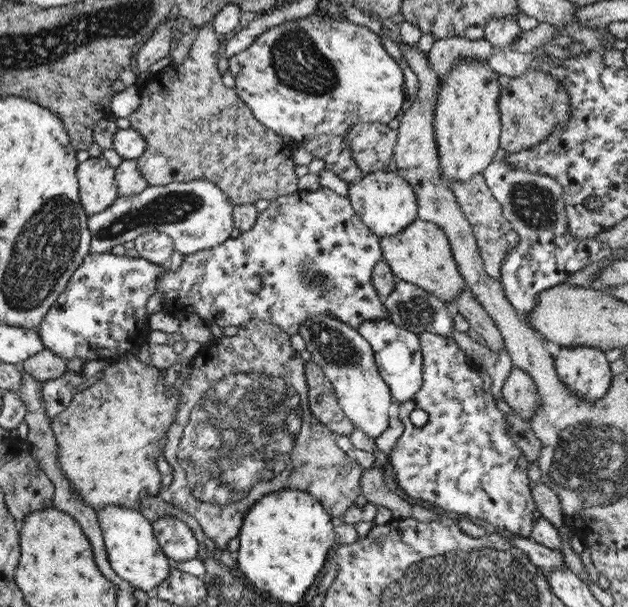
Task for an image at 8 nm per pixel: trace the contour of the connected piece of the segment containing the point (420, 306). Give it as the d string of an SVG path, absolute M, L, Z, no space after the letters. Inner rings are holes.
M396 280L392 293L382 302L390 321L416 336L429 332L448 337L454 330L445 304L414 284Z

